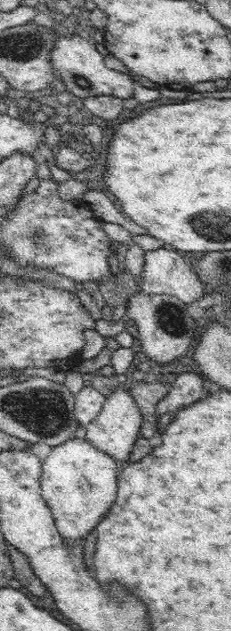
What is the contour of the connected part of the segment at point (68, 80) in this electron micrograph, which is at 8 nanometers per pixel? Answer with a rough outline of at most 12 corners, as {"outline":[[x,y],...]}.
{"outline":[[82,28],[57,30],[49,54],[81,100],[134,96],[133,76],[107,68]]}

